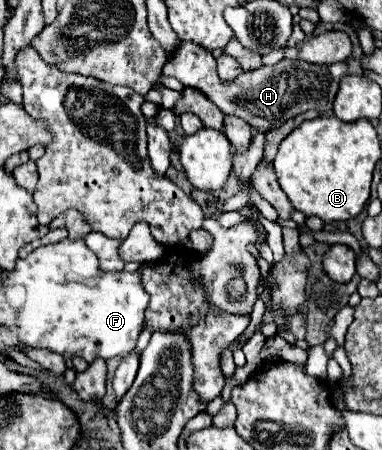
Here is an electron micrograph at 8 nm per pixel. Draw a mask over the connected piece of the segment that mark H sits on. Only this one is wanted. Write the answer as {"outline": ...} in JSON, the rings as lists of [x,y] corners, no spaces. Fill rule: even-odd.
{"outline":[[[180,40],[176,44],[176,50],[170,52],[162,72],[164,76],[178,78],[184,86],[202,90],[224,114],[246,120],[258,132],[270,132],[272,128],[278,128],[278,124],[284,124],[288,118],[298,116],[306,110],[318,110],[322,114],[332,112],[332,102],[342,76],[348,74],[348,64],[338,62],[332,66],[320,66],[304,60],[284,58],[274,66],[262,66],[254,72],[242,72],[238,80],[224,82],[216,72],[216,58],[206,48],[200,48],[194,42]]]}

